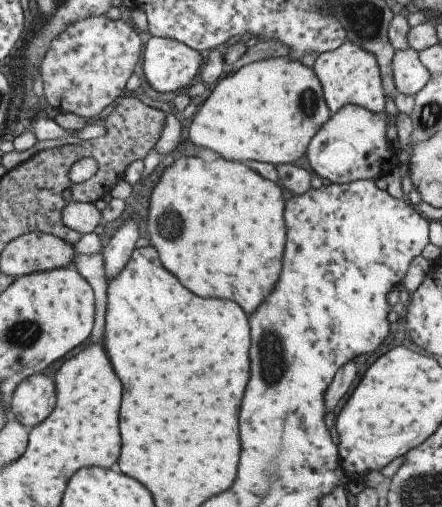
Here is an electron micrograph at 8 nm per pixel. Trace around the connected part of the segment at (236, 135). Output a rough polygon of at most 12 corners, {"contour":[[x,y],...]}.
{"contour":[[281,56],[228,72],[186,135],[224,160],[293,164],[329,114]]}

